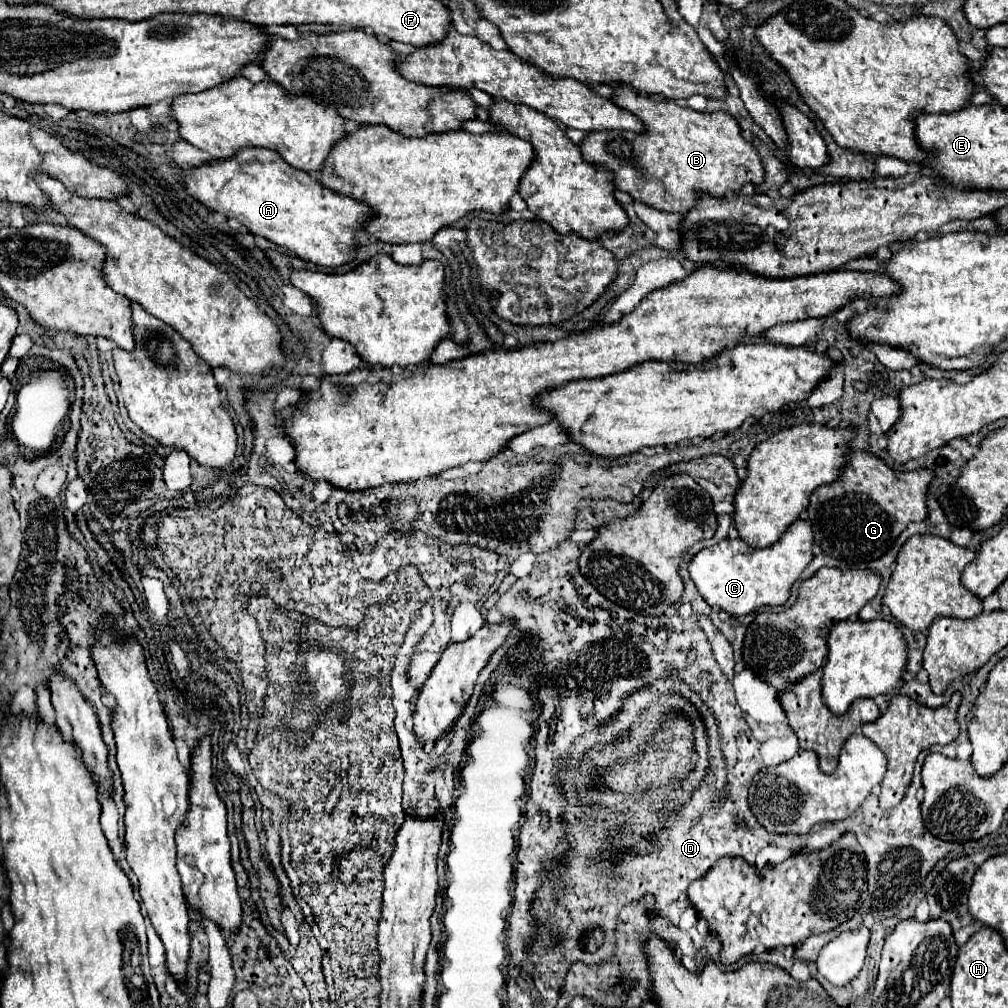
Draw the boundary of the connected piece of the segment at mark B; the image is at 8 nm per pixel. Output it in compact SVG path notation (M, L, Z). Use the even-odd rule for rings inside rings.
M625 86L615 88L613 102L641 118L645 132L591 132L579 148L587 162L613 170L615 188L627 192L633 200L661 212L687 214L699 194L723 198L729 192L739 192L745 184L763 184L765 170L761 156L755 146L741 136L741 128L731 114L697 112L681 108L671 100L655 102Z

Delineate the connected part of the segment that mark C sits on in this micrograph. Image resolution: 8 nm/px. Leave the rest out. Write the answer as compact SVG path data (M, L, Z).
M795 520L787 528L787 532L781 536L781 540L769 548L753 548L741 538L735 538L735 540L725 538L715 546L703 548L701 552L697 552L693 556L693 560L689 564L689 572L691 572L691 578L697 586L697 590L701 592L701 596L705 598L705 602L709 606L713 606L713 608L717 606L725 612L731 612L733 616L745 616L761 606L785 604L791 594L791 586L799 580L801 572L809 566L811 560L813 560L813 526L809 520Z

